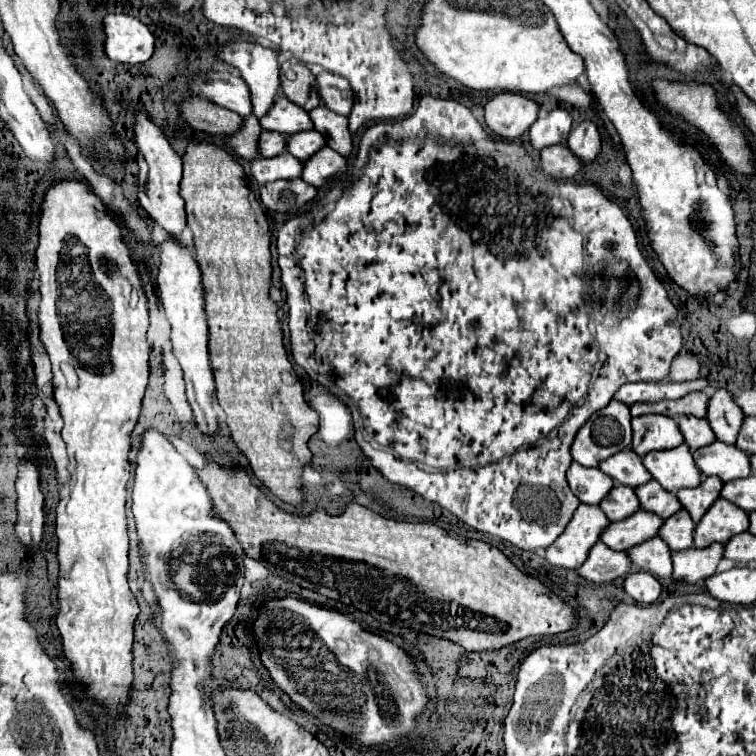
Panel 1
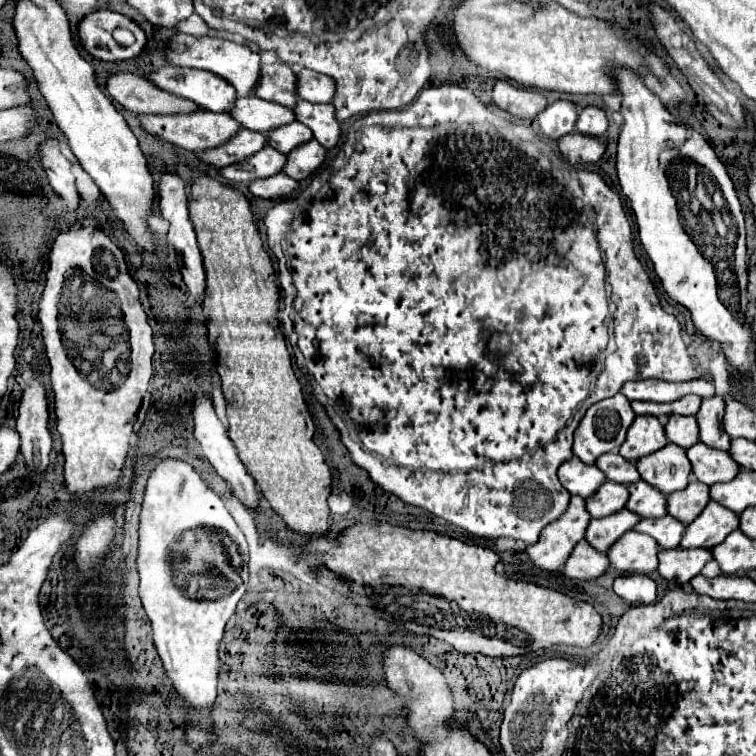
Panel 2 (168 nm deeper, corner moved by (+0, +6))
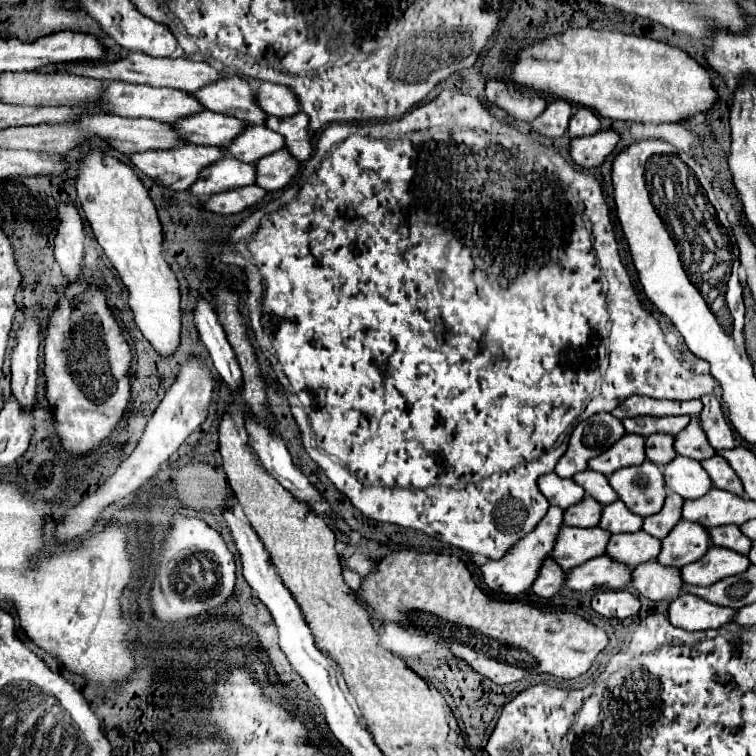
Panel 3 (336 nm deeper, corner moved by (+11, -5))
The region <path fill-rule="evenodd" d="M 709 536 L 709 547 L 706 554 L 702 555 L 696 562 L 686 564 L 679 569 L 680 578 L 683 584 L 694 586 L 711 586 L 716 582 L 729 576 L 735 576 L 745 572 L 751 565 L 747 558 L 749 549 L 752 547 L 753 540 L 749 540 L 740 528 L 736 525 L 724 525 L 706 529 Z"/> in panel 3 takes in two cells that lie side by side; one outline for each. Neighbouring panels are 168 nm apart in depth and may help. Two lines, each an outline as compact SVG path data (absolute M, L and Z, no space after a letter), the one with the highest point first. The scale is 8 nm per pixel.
M724 525L706 529L711 547L728 548L729 551L748 555L753 540L749 540L736 525Z
M709 547L706 554L696 562L682 566L679 573L683 584L706 587L729 576L741 574L750 565L747 555L729 551L728 548Z

